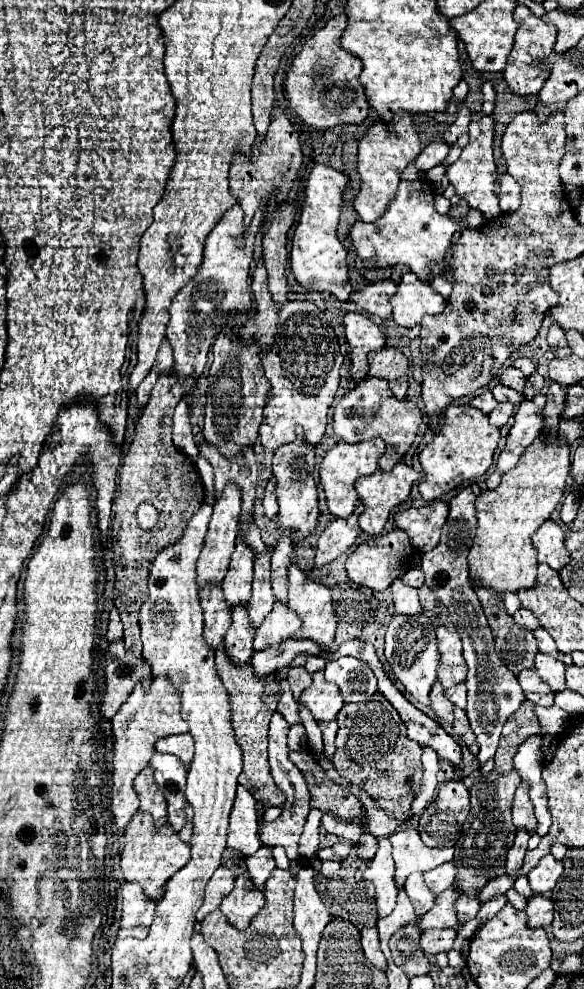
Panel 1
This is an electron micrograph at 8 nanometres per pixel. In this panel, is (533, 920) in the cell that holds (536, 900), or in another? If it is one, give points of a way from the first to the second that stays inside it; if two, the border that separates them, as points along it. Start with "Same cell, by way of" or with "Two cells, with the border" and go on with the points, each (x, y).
Same cell, by way of (540, 912)

